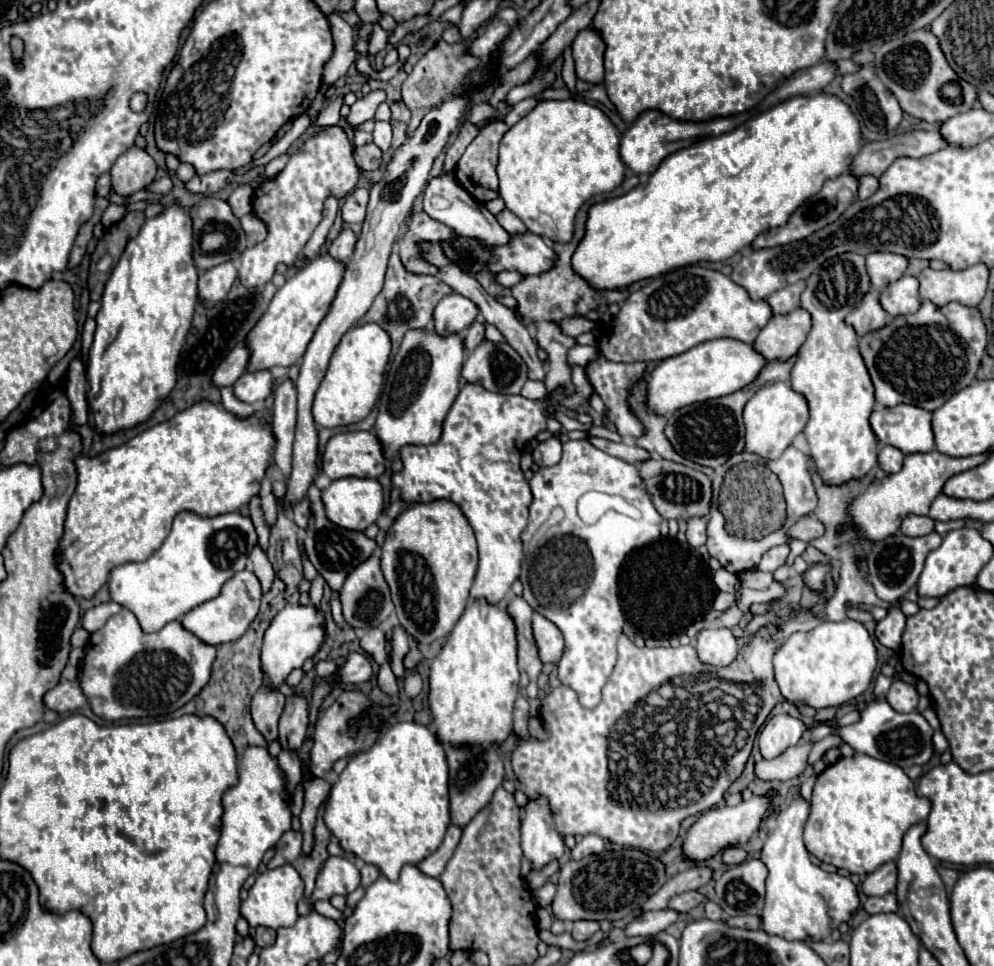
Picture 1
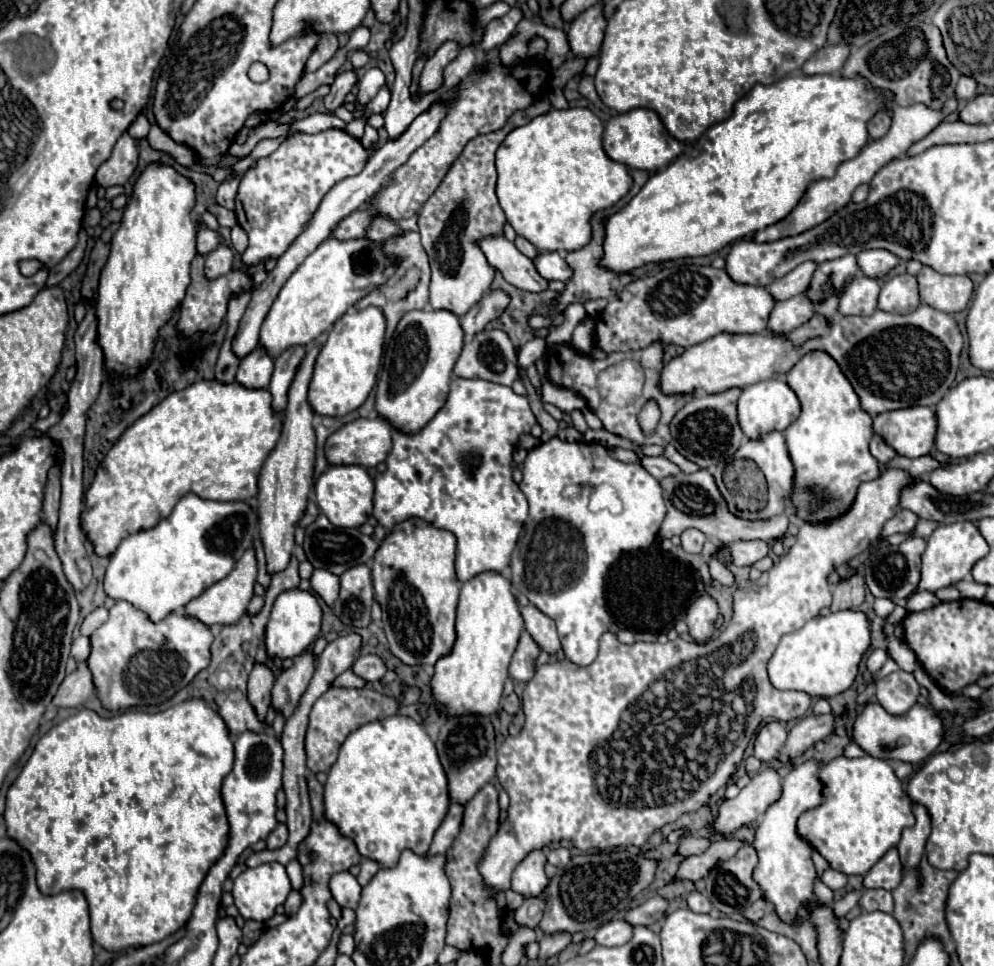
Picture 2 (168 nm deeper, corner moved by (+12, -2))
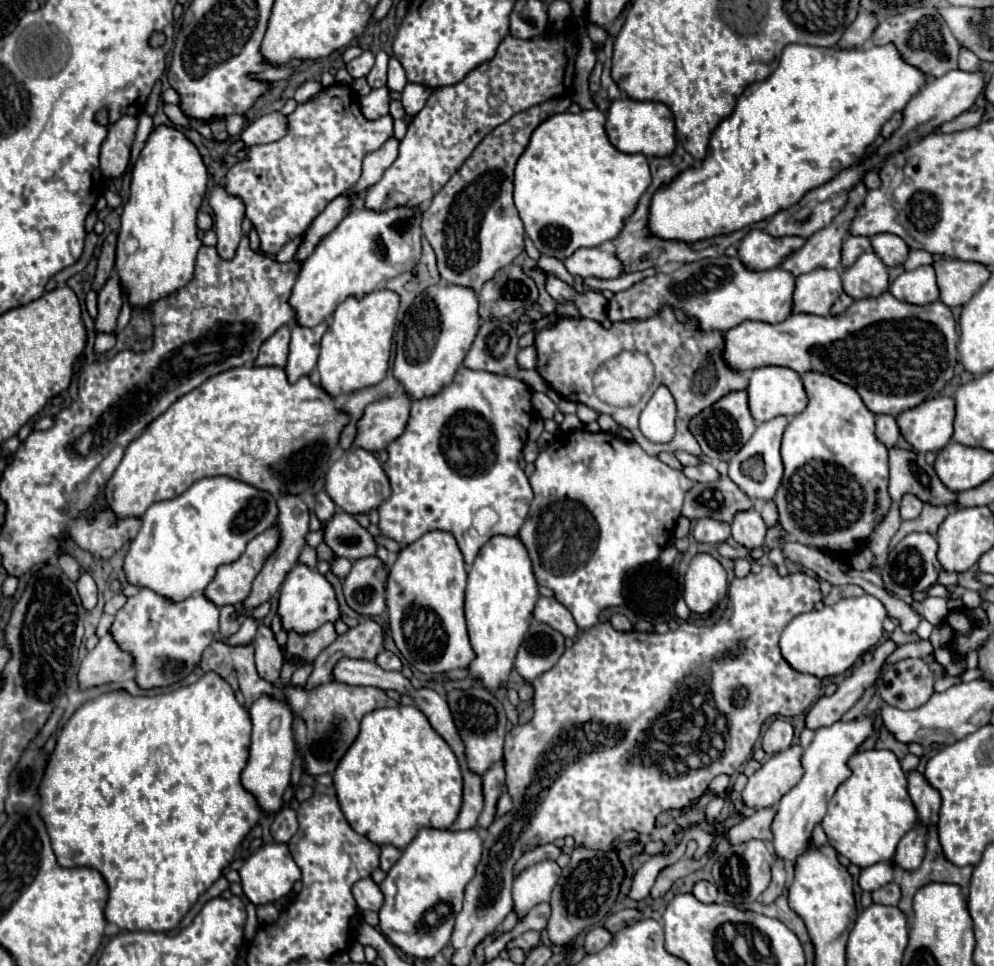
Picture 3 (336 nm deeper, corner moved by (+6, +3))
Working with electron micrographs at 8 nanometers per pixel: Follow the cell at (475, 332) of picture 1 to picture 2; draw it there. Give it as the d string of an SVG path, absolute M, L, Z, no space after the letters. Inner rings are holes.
M495 289L495 291L487 291L481 301L477 305L473 305L467 315L461 317L461 327L467 335L475 335L479 331L485 329L487 323L495 321L497 317L501 317L501 313L507 309L511 297L507 291L503 289Z

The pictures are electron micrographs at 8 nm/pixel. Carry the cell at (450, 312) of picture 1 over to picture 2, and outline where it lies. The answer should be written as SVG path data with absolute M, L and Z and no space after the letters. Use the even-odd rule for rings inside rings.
M541 97L531 107L517 111L505 123L503 129L493 131L489 135L477 135L477 139L471 139L465 145L459 159L449 169L449 173L445 175L443 183L421 207L417 225L419 225L421 243L431 263L429 301L433 309L449 309L455 315L463 317L465 311L469 311L469 307L473 307L473 303L477 303L481 295L489 291L491 281L495 277L495 267L489 265L477 241L489 235L503 235L503 225L507 223L505 213L499 207L495 195L495 183L497 183L495 151L513 129L527 125L531 119L539 115L549 113L549 109L551 101L547 97Z

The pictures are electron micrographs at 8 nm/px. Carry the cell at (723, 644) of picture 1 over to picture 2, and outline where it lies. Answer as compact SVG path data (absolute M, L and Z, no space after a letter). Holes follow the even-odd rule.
M709 593L699 595L699 597L695 597L689 603L685 613L687 613L685 615L685 623L689 627L691 637L695 641L699 641L699 643L707 641L713 635L713 631L715 631L715 619L719 615L717 601Z

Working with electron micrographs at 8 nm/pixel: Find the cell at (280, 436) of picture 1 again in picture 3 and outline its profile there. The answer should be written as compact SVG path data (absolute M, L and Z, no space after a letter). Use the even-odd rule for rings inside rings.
M327 322L315 328L301 328L291 324L291 342L289 342L289 358L287 358L287 380L295 384L301 376L307 376L319 358L319 342L327 330Z

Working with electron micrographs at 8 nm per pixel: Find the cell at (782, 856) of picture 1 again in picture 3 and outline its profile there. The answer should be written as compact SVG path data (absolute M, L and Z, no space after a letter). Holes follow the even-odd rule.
M857 718L851 722L835 722L829 728L819 728L815 732L813 742L809 744L807 750L803 750L801 756L801 766L805 770L801 782L793 786L781 802L775 806L775 818L771 824L773 832L773 848L775 856L781 860L789 860L791 864L797 862L799 856L803 856L809 846L811 846L811 834L817 824L821 824L827 802L833 798L835 790L839 788L841 782L845 782L851 772L847 768L849 756L853 756L859 748L859 744L873 732L873 722L871 718Z

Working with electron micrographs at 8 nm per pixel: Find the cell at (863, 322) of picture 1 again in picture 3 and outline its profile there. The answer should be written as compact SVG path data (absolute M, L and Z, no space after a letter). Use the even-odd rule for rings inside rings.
M865 252L857 258L857 262L841 274L843 290L853 298L877 298L879 294L889 290L887 266L873 254Z

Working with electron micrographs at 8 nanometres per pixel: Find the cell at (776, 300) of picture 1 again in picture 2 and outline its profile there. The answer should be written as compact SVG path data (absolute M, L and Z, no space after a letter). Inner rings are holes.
M805 261L801 265L797 265L791 273L787 273L785 277L781 279L775 279L771 285L769 285L769 293L781 301L781 299L789 299L793 295L799 295L803 291L807 291L811 279L813 279L813 273L817 269L817 263L815 261Z

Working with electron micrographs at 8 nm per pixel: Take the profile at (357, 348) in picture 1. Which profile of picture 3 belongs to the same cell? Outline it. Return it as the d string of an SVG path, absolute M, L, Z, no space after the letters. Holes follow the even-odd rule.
M391 290L373 292L363 300L347 298L343 304L339 304L331 316L327 332L321 338L321 354L317 362L321 386L327 390L327 394L337 398L339 394L371 388L385 378L389 368L397 308L399 298Z

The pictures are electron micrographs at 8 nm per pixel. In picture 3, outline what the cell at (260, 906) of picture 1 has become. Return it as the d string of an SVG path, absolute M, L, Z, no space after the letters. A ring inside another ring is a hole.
M265 844L259 852L255 852L253 856L247 858L247 862L243 864L243 868L239 870L241 876L241 886L245 896L255 904L271 904L277 902L279 898L287 896L293 888L293 884L301 878L301 872L287 848L287 844Z

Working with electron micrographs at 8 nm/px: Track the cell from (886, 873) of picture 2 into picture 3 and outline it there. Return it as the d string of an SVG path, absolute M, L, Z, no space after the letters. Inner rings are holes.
M915 826L913 830L909 830L901 838L901 842L897 844L895 856L891 860L895 868L913 872L921 866L921 860L923 860L923 854L925 854L925 834L927 834L927 828Z

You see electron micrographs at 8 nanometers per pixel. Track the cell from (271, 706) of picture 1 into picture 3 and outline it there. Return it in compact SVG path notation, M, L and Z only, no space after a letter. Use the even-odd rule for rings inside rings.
M259 624L253 644L255 644L255 664L257 664L259 676L271 684L277 684L281 666L283 666L283 652L277 646L271 628L265 624Z

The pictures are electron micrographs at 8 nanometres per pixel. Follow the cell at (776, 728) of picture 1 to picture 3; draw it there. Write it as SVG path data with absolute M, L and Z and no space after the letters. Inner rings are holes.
M773 720L773 724L763 734L763 750L771 756L787 750L793 740L793 726L787 720Z

